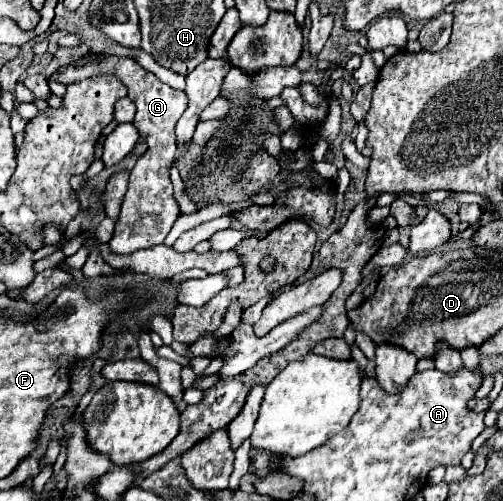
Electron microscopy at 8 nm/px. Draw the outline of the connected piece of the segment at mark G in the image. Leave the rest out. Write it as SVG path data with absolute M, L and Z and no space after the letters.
M90 54L90 60L66 64L58 68L50 80L52 82L62 82L62 84L72 84L78 80L86 80L92 76L102 76L102 74L114 74L118 80L124 82L128 88L128 98L136 104L136 116L134 116L134 126L138 128L140 136L146 138L148 150L138 158L136 166L130 170L130 180L128 180L128 190L122 202L120 218L116 222L116 230L112 240L108 242L110 252L114 254L130 254L140 248L150 248L154 244L162 244L164 238L168 236L172 224L180 216L180 208L172 196L172 180L170 180L170 166L176 156L176 144L174 144L174 124L180 120L188 106L188 98L182 90L174 90L172 86L164 84L158 80L152 72L144 70L136 60L124 56L114 56L114 54Z

